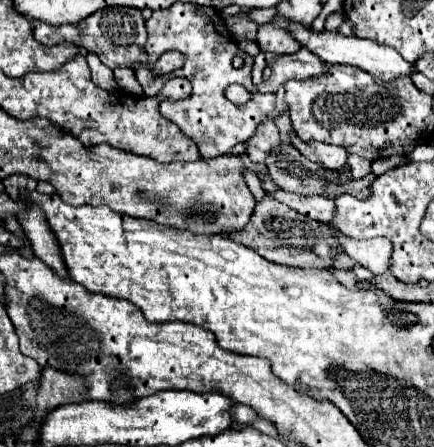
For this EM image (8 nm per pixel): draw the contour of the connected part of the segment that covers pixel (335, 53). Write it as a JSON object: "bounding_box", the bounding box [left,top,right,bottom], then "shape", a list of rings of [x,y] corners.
{"bounding_box":[273,18,415,82],"shape":[[[273,18],[279,26],[283,28],[289,28],[289,32],[295,34],[295,38],[301,42],[301,46],[309,48],[313,54],[317,54],[321,60],[329,62],[329,64],[347,64],[347,66],[355,66],[355,68],[361,68],[385,82],[391,82],[391,80],[397,80],[401,76],[413,76],[415,70],[413,70],[413,64],[407,62],[405,58],[401,58],[401,54],[393,48],[393,46],[385,46],[385,44],[379,44],[379,42],[371,42],[367,38],[357,38],[357,36],[337,36],[337,34],[329,34],[329,32],[321,32],[321,34],[315,34],[311,28],[303,28],[303,26],[293,26],[293,22],[285,22],[281,18]]]}

